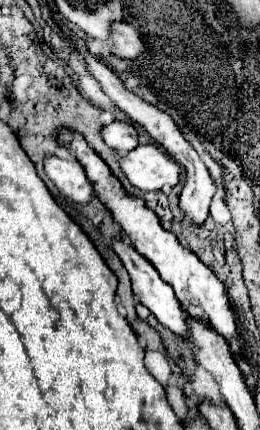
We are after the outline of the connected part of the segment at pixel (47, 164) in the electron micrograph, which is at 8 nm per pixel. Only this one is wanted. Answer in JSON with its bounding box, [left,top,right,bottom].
[44,156,92,204]

